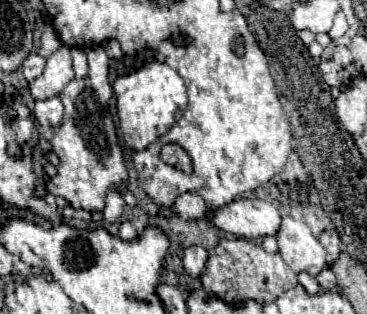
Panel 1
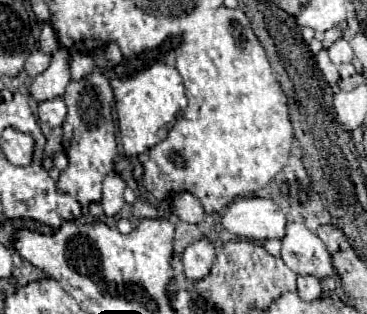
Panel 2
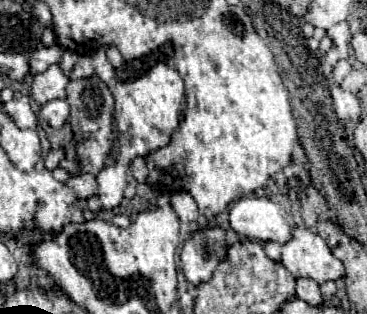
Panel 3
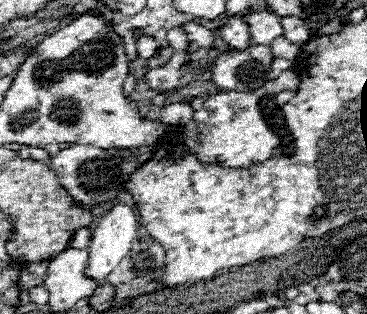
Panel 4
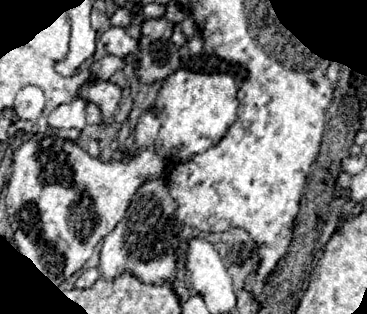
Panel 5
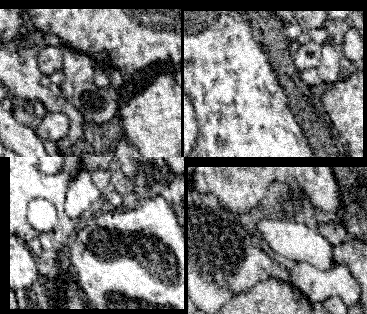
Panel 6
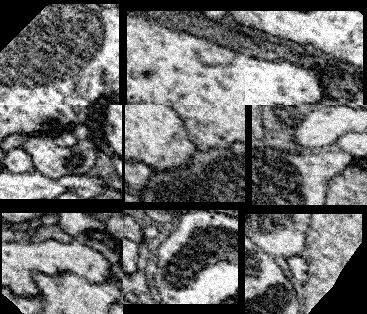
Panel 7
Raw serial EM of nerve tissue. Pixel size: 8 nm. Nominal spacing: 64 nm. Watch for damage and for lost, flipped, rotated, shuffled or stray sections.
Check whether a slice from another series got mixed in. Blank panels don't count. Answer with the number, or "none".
none

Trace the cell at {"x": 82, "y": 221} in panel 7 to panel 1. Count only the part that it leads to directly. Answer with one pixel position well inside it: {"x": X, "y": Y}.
{"x": 50, "y": 113}

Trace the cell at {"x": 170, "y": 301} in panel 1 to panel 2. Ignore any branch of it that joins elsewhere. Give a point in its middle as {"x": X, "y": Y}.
{"x": 180, "y": 301}

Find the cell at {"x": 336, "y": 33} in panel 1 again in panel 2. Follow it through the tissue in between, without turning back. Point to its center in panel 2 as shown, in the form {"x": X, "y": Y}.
{"x": 333, "y": 35}

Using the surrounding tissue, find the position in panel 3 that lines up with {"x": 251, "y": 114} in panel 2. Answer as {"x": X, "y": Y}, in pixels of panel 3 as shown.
{"x": 251, "y": 114}

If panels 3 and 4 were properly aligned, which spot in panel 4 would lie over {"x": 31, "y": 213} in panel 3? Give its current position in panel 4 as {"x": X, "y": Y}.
{"x": 138, "y": 1}

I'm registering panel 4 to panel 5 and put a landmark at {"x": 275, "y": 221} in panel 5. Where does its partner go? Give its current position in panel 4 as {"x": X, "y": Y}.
{"x": 190, "y": 268}

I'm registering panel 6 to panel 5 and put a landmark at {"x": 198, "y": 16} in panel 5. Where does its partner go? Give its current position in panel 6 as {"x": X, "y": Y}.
{"x": 97, "y": 51}

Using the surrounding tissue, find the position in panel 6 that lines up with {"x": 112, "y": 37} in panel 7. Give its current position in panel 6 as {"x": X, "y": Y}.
{"x": 217, "y": 32}

